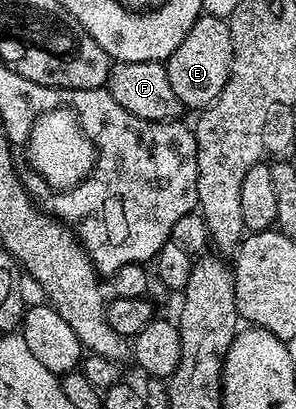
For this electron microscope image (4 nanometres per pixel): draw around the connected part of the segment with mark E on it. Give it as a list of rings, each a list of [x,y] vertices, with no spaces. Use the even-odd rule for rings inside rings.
[[[199,16],[196,24],[192,24],[188,36],[180,40],[180,48],[176,48],[176,52],[172,52],[172,56],[164,62],[168,72],[168,84],[172,84],[172,92],[176,92],[183,107],[205,108],[214,103],[230,75],[233,55],[229,21],[224,18]]]

